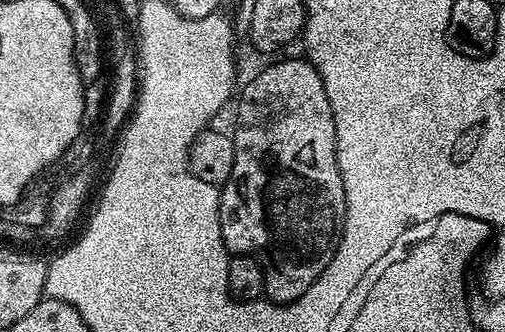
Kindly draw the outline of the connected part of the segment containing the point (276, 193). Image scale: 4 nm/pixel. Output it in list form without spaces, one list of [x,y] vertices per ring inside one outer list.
[[[305,57],[286,58],[283,62],[274,62],[271,66],[266,66],[246,87],[239,89],[236,94],[236,102],[238,98],[238,115],[234,118],[234,130],[232,129],[232,137],[234,139],[234,159],[232,160],[232,176],[220,188],[218,195],[218,211],[220,212],[220,236],[224,240],[226,249],[231,255],[241,256],[244,258],[255,258],[262,266],[262,276],[264,278],[264,294],[269,301],[279,304],[295,302],[300,296],[304,296],[304,292],[308,292],[308,288],[312,288],[312,284],[316,284],[316,280],[320,276],[320,272],[324,272],[324,268],[328,268],[328,260],[332,260],[332,256],[336,252],[338,242],[342,238],[342,229],[344,228],[344,220],[346,219],[346,201],[344,200],[344,180],[340,176],[340,168],[336,160],[336,124],[332,116],[332,104],[328,104],[328,96],[324,92],[324,84],[320,72],[316,72],[316,68]]]

